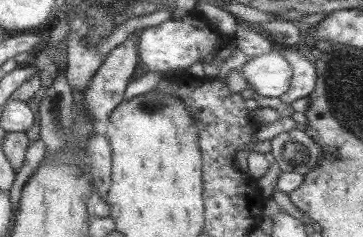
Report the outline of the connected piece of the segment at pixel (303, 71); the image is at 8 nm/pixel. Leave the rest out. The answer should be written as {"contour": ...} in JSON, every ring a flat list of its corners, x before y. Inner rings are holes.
{"contour":[[276,46,279,54,285,58,293,71,291,73,290,86,287,92,278,98,283,103,293,103,295,99,305,97,313,91,316,83,316,72,314,64,307,60,303,55,295,51,295,47]]}

